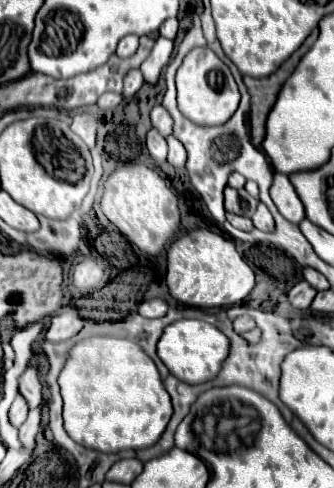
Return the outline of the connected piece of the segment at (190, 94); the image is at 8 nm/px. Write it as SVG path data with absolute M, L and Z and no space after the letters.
M195 47L185 55L175 83L179 111L197 125L223 125L239 105L239 89L229 67L209 47Z

